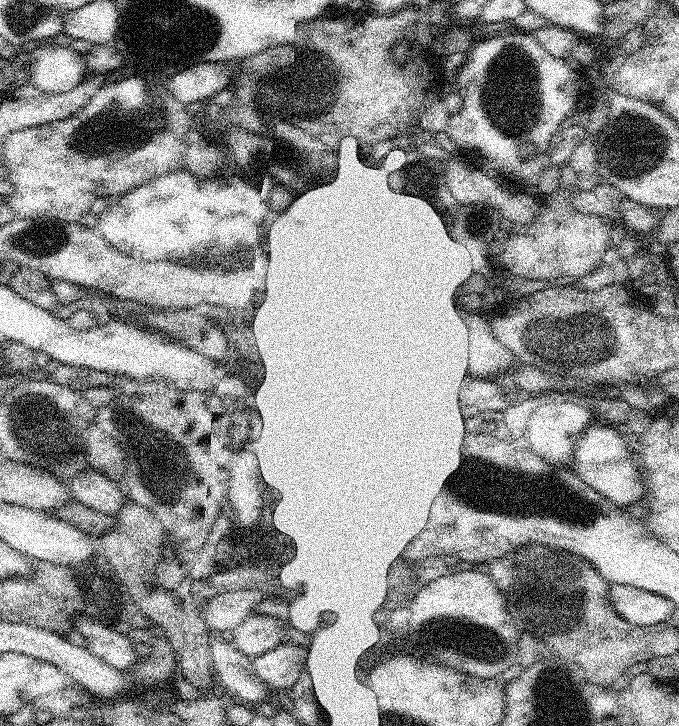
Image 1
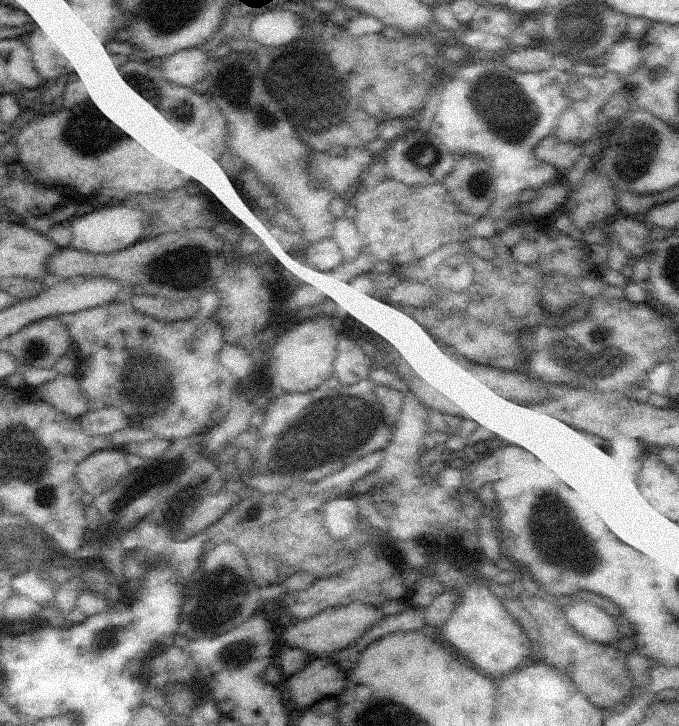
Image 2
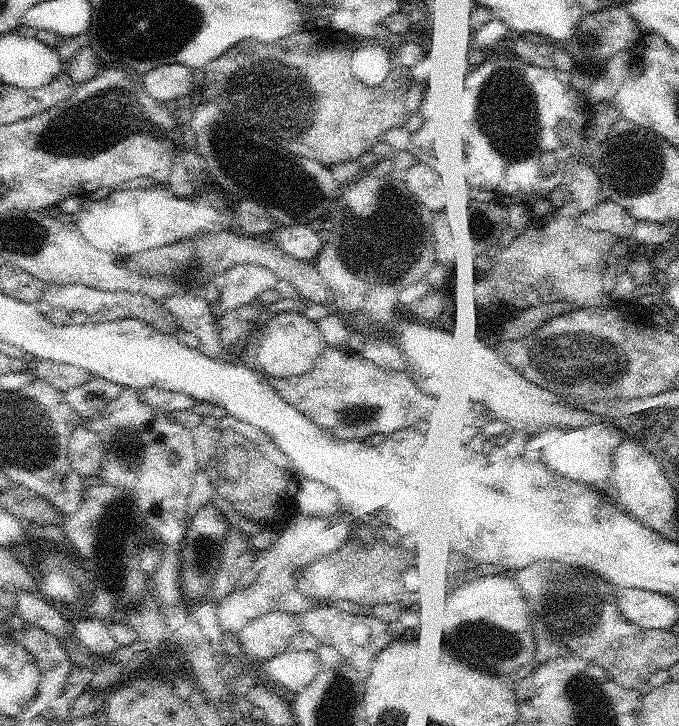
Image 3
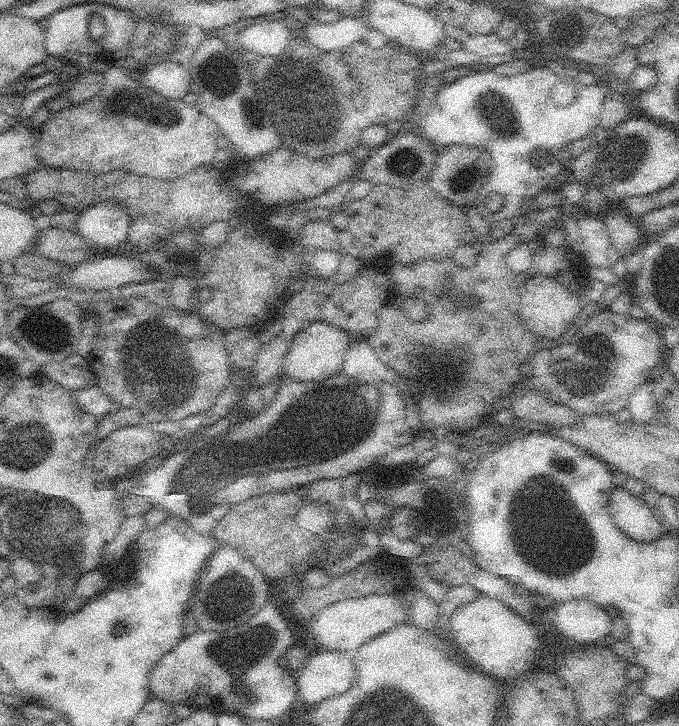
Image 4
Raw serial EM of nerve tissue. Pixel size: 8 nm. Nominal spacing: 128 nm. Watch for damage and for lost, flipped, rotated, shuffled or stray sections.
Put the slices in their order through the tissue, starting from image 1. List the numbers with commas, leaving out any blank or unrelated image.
1, 3, 2, 4

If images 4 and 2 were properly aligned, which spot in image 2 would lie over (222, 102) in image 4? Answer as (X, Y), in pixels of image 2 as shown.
(233, 92)

